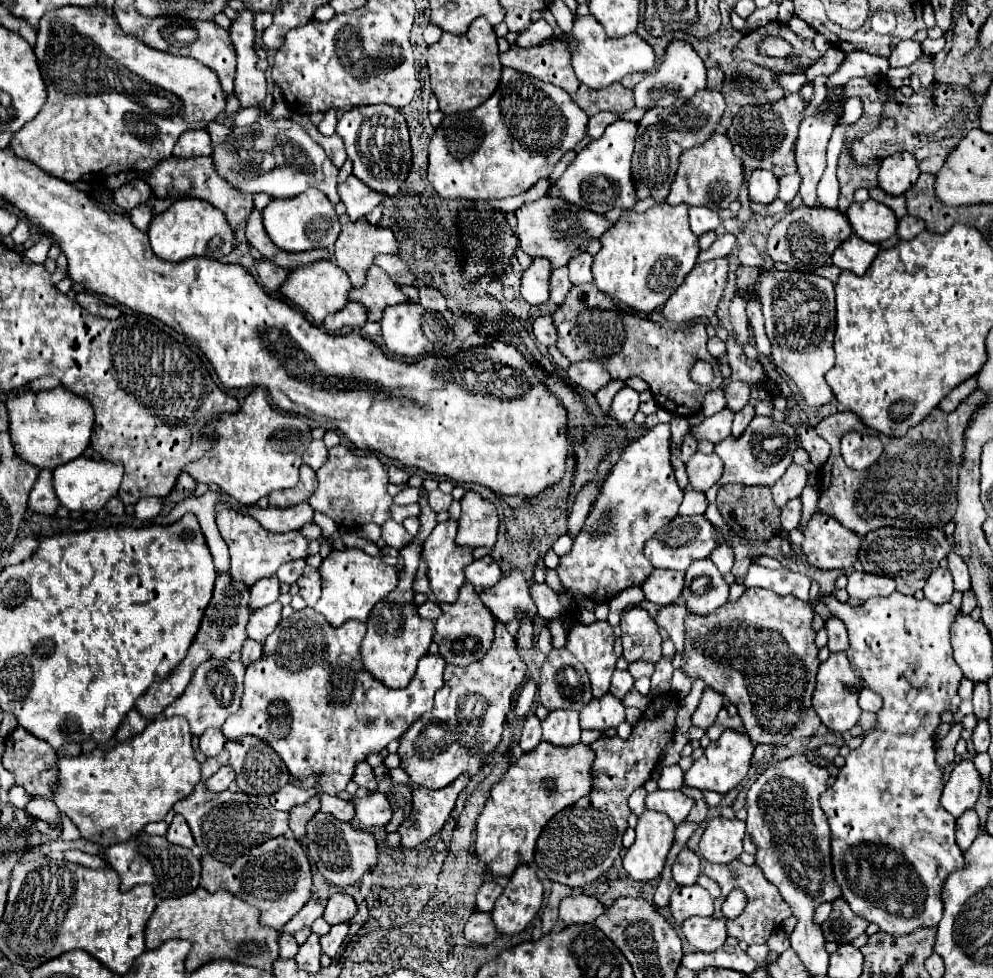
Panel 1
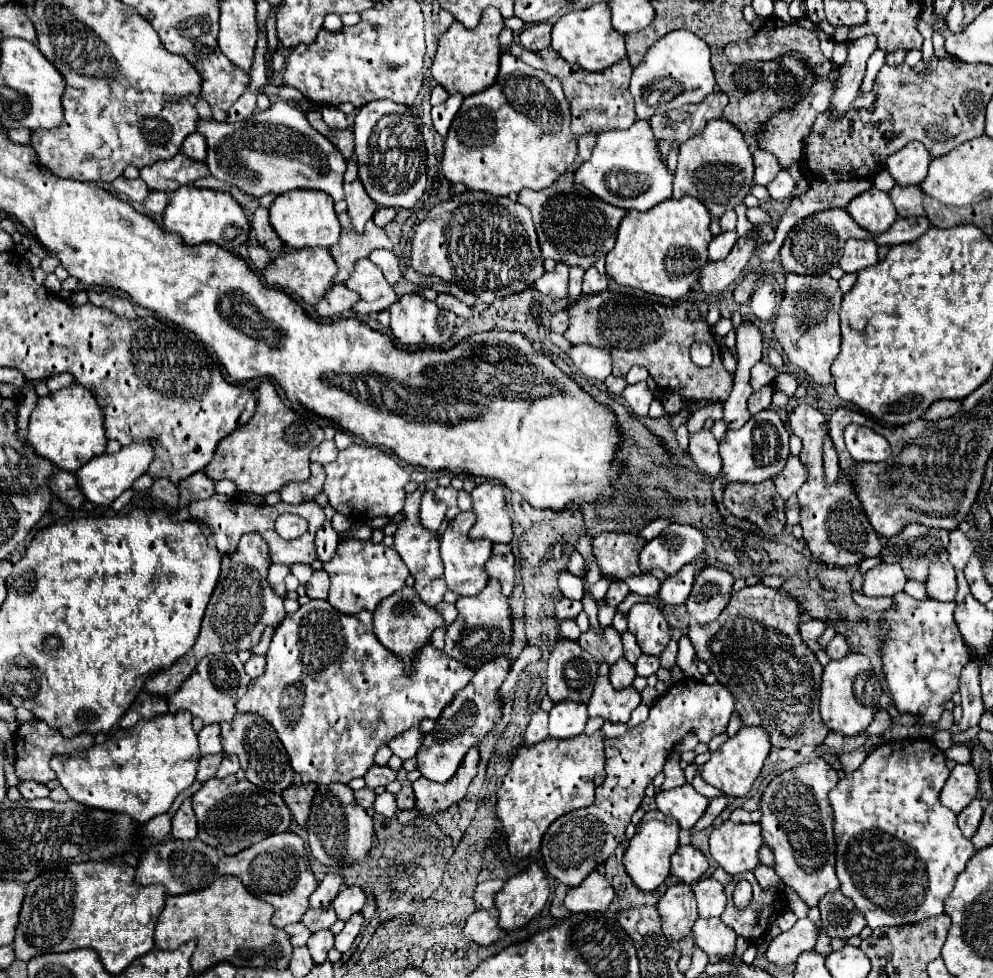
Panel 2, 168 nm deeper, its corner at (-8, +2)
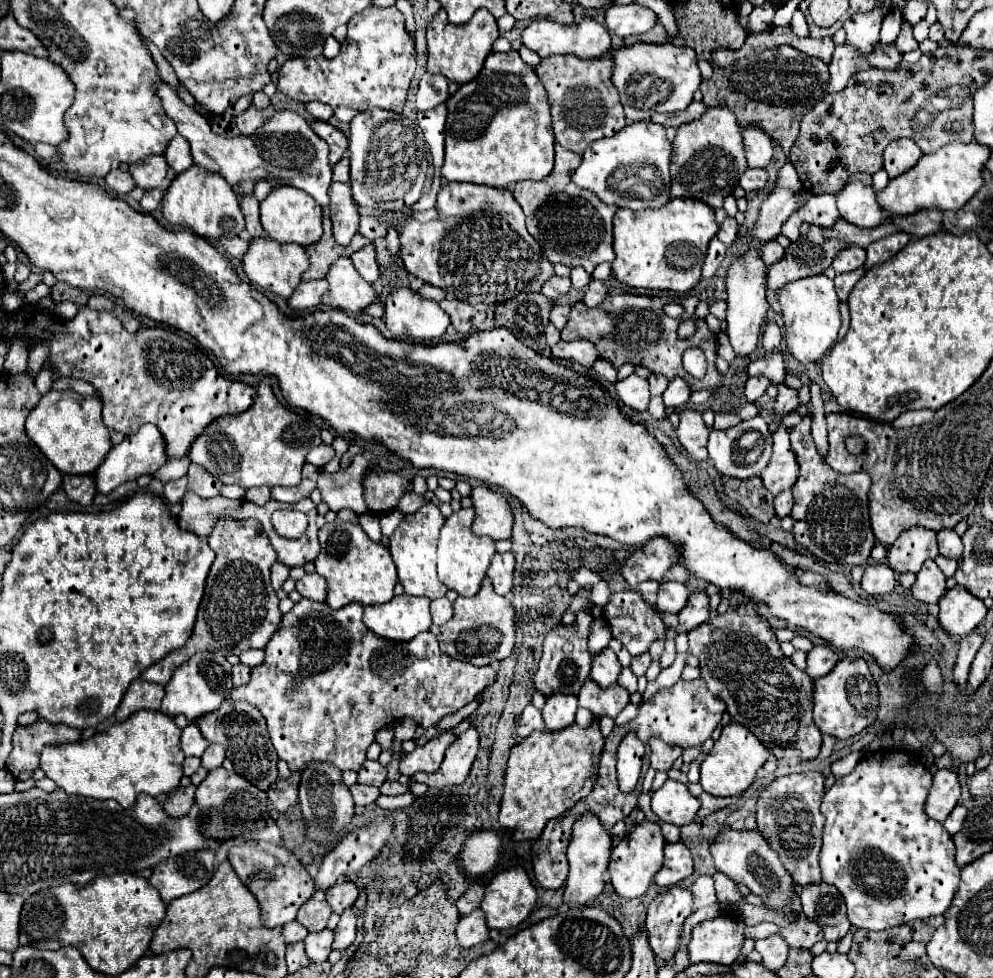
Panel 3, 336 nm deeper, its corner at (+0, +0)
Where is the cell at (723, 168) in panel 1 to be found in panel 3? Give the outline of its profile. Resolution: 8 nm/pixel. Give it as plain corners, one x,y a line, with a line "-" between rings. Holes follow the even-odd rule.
727,106
707,108
699,120
677,128
671,156
671,198
695,198
707,202
711,208
721,208
725,196
739,184
745,168
741,126
735,114

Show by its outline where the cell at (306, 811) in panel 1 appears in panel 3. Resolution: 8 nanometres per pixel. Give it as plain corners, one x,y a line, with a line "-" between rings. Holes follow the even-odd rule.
291,772
289,778
277,778
269,786
267,798
273,804
273,808
277,808
279,812
285,812
289,806
293,806
297,802
299,780
301,780
301,774
299,772

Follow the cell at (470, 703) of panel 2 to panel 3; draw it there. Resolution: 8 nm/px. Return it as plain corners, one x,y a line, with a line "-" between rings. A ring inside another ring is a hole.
451,732
439,734
433,740
429,740
425,746
415,748
413,752
405,754
403,758
399,758
399,770
405,776
413,776
415,772
423,770
423,772
435,772
445,756
447,746
455,740
455,736

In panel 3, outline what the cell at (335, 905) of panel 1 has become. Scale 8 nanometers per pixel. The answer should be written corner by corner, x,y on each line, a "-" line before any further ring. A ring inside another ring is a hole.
345,880
345,882
337,882
335,886
331,886
325,894
327,894
327,902
329,902
331,910
335,914
341,914
345,908
355,904
355,900
359,896
359,890
353,882

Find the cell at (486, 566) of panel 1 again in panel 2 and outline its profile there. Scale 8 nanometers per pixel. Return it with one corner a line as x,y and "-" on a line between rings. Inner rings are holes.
513,554
491,556
489,562
485,564
485,572
489,574
489,578
495,578
501,582
501,592
505,596
511,594
511,590
515,586
515,558
513,558

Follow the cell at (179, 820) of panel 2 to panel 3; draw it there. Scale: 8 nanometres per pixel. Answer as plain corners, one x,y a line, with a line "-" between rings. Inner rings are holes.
187,786
187,788
175,788
171,792
165,794
165,812
173,818
181,818
185,816
195,804
195,786

